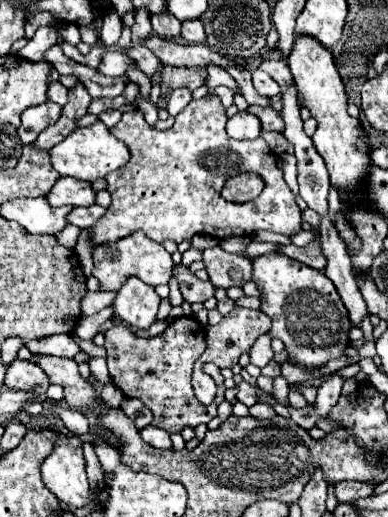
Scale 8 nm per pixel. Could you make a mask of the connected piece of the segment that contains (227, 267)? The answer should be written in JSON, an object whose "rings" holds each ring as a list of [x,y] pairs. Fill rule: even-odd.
{"rings":[[[221,247],[205,249],[203,263],[211,283],[223,289],[233,285],[243,287],[247,281],[251,281],[251,259],[235,253],[225,253]]]}

